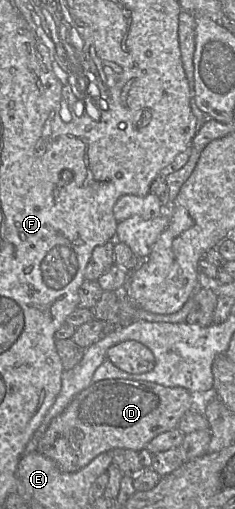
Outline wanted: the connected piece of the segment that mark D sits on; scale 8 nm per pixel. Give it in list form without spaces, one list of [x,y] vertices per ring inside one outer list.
[[[111,378],[92,382],[78,393],[65,410],[56,416],[40,439],[36,451],[51,459],[63,472],[78,471],[103,452],[116,448],[140,451],[161,433],[178,428],[179,422],[189,410],[201,410],[211,394],[191,394],[181,387],[167,387],[149,381]]]

